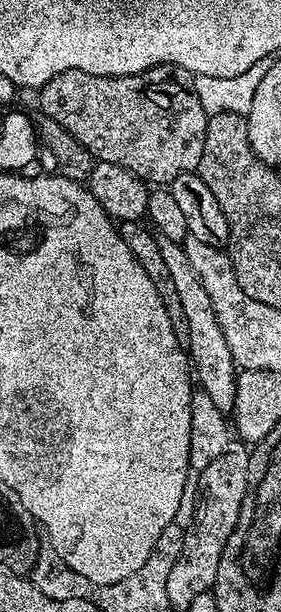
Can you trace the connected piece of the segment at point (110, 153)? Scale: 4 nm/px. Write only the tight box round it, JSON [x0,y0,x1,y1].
[37,63,208,185]

